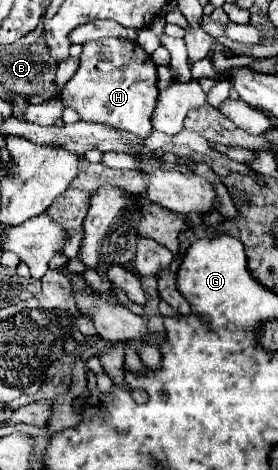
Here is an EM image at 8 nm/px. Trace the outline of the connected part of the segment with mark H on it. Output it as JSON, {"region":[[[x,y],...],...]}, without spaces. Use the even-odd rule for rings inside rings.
{"region":[[[119,38],[85,42],[79,70],[67,86],[63,86],[59,96],[63,104],[73,108],[85,122],[107,124],[139,138],[147,138],[151,134],[151,112],[159,96],[157,68],[137,42]]]}

